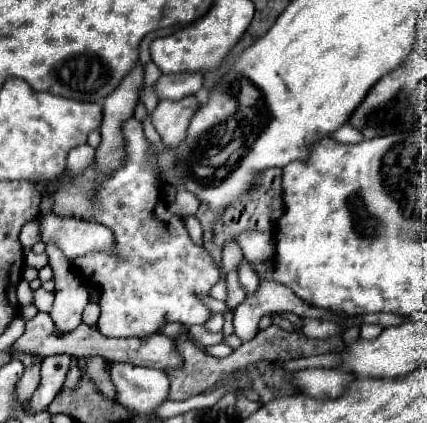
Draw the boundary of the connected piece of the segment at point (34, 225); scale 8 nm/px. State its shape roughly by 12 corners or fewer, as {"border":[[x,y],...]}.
{"border":[[32,221],[20,233],[24,249],[40,241],[40,221]]}

